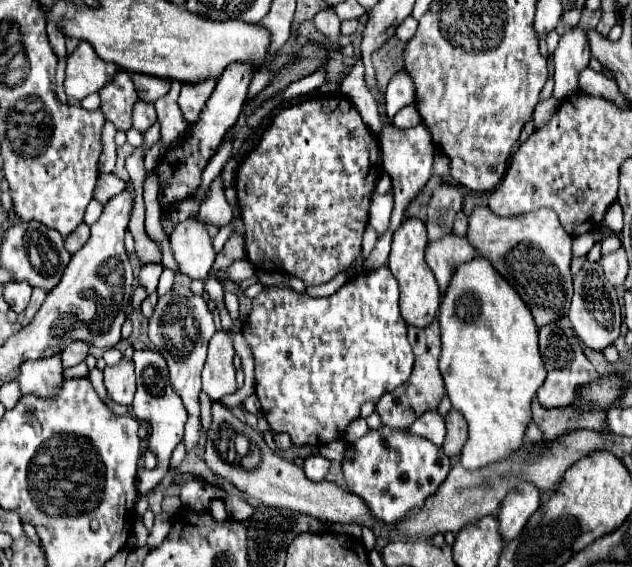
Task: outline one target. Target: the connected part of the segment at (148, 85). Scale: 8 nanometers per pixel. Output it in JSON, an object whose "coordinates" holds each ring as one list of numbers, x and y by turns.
{"coordinates":[[132,73,132,81,138,89,138,97,142,101,148,101,148,103,154,103,160,97,164,97,170,91,170,85,172,85,170,79,160,79,160,77,142,75,142,73]]}

